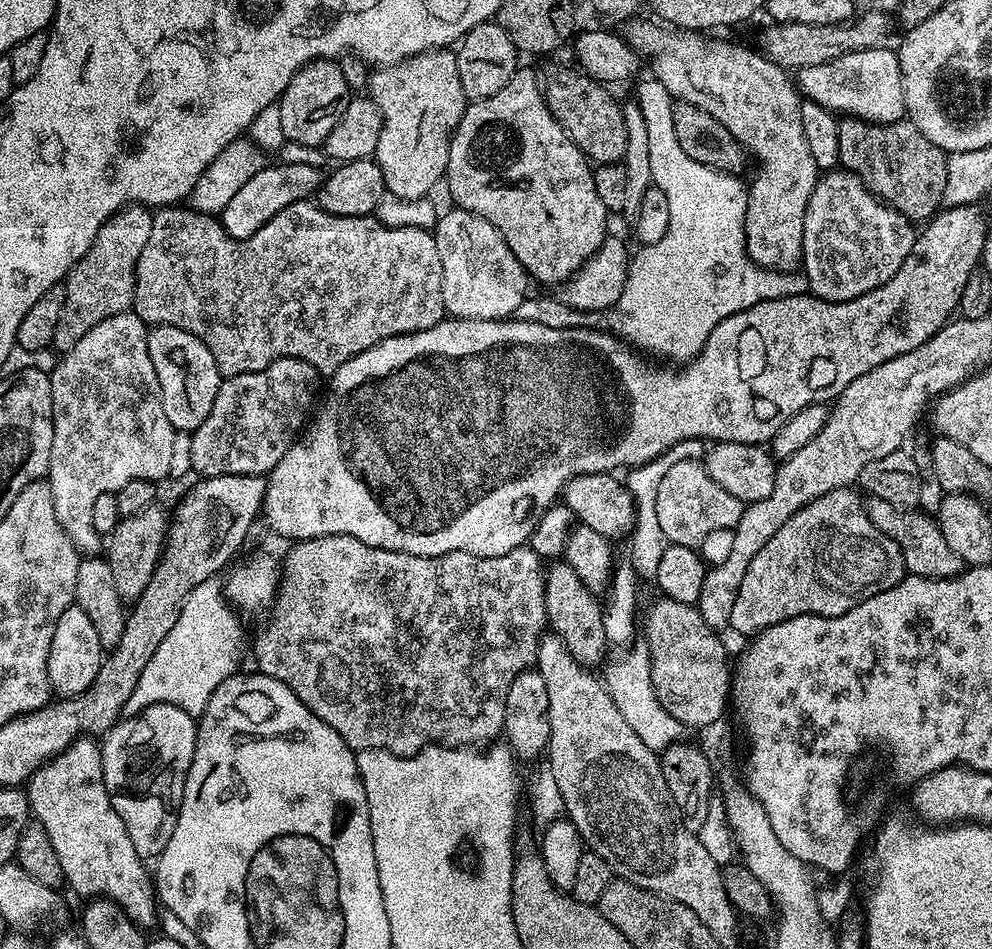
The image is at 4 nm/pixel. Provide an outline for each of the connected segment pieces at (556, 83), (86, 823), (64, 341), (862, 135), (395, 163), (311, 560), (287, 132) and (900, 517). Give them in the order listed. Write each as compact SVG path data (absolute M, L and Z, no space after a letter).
M574 70L554 73L546 80L543 90L550 114L593 165L618 164L623 161L627 150L626 118L621 101L616 101L605 85Z
M92 738L75 740L66 751L52 757L28 779L26 791L31 815L35 823L42 825L49 835L49 842L64 871L67 887L72 887L83 898L112 900L122 906L124 913L135 924L145 930L151 929L158 909L154 876L149 865L141 860L138 850L134 850L134 842L130 842L130 834L126 834L126 826L110 802L102 774L100 744Z
M143 206L121 208L100 227L90 250L68 271L63 281L66 306L62 306L52 339L52 348L57 353L69 352L98 322L131 309L138 258L142 246L146 246L146 238L150 238L152 217L153 213Z
M844 118L838 130L840 164L861 176L864 184L884 203L896 208L913 222L927 222L941 211L946 190L948 156L905 118L892 124Z
M437 48L408 56L397 64L380 66L368 77L367 95L382 114L382 134L378 138L376 164L384 175L387 192L403 200L423 200L436 183L445 179L450 158L450 142L466 107L462 82L458 82L458 62L455 51Z
M323 536L322 538L314 538L313 540L302 540L293 543L289 548L292 549L286 554L283 553L282 556L280 586L276 594L276 599L271 605L270 611L267 613L267 616L269 615L268 621L261 626L260 633L257 634L256 641L252 644L252 652L256 655L256 664L260 667L257 668L259 675L274 678L278 682L285 684L290 690L294 690L294 694L300 701L302 701L314 715L322 718L322 722L326 722L326 726L338 730L341 738L356 752L370 750L371 748L383 748L385 752L389 752L395 756L416 756L422 749L429 746L443 746L446 748L484 746L492 742L487 742L487 740L492 740L495 736L499 737L501 733L503 733L506 690L510 690L510 682L514 682L514 678L518 678L518 674L529 671L529 669L535 665L536 651L540 645L540 638L545 635L546 625L548 624L546 602L544 601L544 577L546 575L546 568L542 563L541 556L537 554L534 549L521 546L501 556L475 556L469 552L447 552L441 556L419 556L418 554L410 554L409 552L395 552L394 550L386 550L385 548L375 548L366 542L358 542L358 538L350 538L349 536Z
M317 58L303 64L290 78L290 86L278 101L282 118L282 134L289 145L301 144L304 148L319 149L342 118L350 96L349 88L337 61L332 58Z
M883 495L867 497L866 511L874 526L882 530L882 534L889 536L898 546L904 555L905 569L913 576L925 576L931 580L950 580L953 576L959 576L965 571L966 566L950 545L946 538L942 538L942 530L939 524L929 513L923 510L902 508L884 500Z

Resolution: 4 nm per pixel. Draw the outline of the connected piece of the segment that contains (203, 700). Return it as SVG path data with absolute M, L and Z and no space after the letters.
M213 578L202 582L190 594L190 598L182 606L182 614L178 614L178 622L174 622L174 630L162 638L162 646L154 650L154 658L146 662L146 670L138 678L138 686L134 686L134 694L130 694L124 707L124 716L136 716L155 704L169 704L186 710L193 718L204 715L206 706L211 704L216 688L226 682L228 676L237 671L236 659L240 656L240 647L244 644L244 632L240 629L241 617L230 607L225 599L224 589L219 579Z

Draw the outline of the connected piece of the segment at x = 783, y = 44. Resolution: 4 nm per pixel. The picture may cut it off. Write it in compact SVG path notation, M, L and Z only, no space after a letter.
M868 12L857 15L855 18L842 24L778 24L769 23L769 28L760 36L759 47L762 49L763 55L769 60L775 60L779 68L785 70L799 70L801 68L809 68L810 66L822 66L834 62L834 58L842 58L851 52L858 50L870 50L871 48L883 48L889 43L888 35L892 32L892 24L894 28L894 20L887 16L884 12Z

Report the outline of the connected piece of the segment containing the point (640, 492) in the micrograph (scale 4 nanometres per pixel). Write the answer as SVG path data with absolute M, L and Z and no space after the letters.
M684 440L673 448L667 448L656 460L639 464L637 468L627 473L626 487L632 493L632 501L636 503L636 523L632 525L632 531L626 543L628 543L628 552L632 555L630 557L632 571L641 581L655 581L662 554L666 554L669 545L666 534L662 534L662 526L658 526L658 486L662 486L662 478L666 478L666 473L673 466L678 466L678 462L683 460L703 461L705 456L705 441Z

